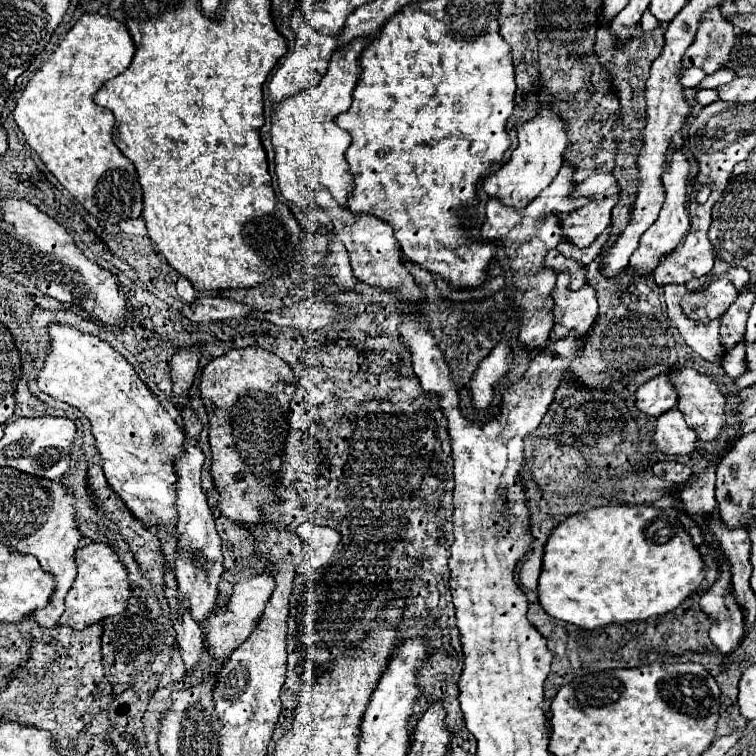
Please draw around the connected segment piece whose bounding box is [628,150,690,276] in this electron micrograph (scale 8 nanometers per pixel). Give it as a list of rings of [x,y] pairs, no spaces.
[[[670,150],[668,152],[668,160],[670,160],[670,166],[668,166],[668,172],[664,174],[664,188],[666,188],[666,200],[660,208],[660,216],[658,220],[642,234],[640,238],[640,246],[636,248],[634,256],[630,258],[630,264],[628,268],[632,268],[632,272],[640,274],[640,276],[650,276],[662,258],[670,256],[678,244],[682,242],[682,236],[688,232],[688,226],[690,226],[690,220],[686,216],[686,182],[688,182],[688,170],[690,170],[690,164],[686,160],[686,156],[682,154],[682,150]]]

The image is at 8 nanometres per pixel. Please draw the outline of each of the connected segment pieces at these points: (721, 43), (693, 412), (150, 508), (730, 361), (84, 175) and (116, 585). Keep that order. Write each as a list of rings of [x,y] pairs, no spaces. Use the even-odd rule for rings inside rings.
[[[712,6],[704,12],[700,20],[698,34],[692,46],[684,52],[684,68],[702,68],[706,74],[714,74],[724,60],[728,60],[728,52],[736,44],[734,26],[722,18],[720,8]]]
[[[674,366],[668,372],[668,378],[670,378],[670,384],[678,392],[676,408],[684,414],[688,428],[692,428],[698,434],[698,438],[704,440],[704,442],[718,438],[718,434],[720,434],[720,430],[724,426],[724,420],[726,420],[726,416],[724,416],[724,402],[726,402],[726,398],[720,394],[720,390],[710,380],[710,376],[700,374],[698,370],[692,370],[692,368]]]
[[[48,324],[46,326],[50,336],[50,352],[42,370],[36,376],[36,384],[48,396],[78,408],[84,418],[90,422],[92,436],[96,440],[96,450],[102,458],[102,470],[110,484],[110,488],[124,500],[126,508],[148,528],[162,530],[170,528],[174,532],[176,526],[176,492],[172,476],[172,462],[182,452],[184,434],[180,426],[170,418],[170,414],[160,406],[160,402],[152,396],[148,386],[138,378],[136,370],[104,340],[94,334],[80,332],[70,328],[68,324]]]
[[[744,342],[724,354],[722,368],[730,378],[736,378],[736,376],[740,376],[740,372],[744,372]]]
[[[98,12],[84,14],[72,30],[64,36],[56,52],[48,62],[32,76],[20,102],[16,104],[12,116],[18,128],[24,132],[30,148],[40,156],[46,168],[58,178],[58,182],[98,220],[118,224],[120,220],[138,218],[142,212],[142,188],[134,164],[118,150],[112,140],[114,116],[106,108],[98,108],[94,102],[94,92],[110,78],[122,74],[134,56],[134,42],[126,32],[126,26],[112,16],[102,16]]]
[[[88,544],[74,554],[78,576],[72,590],[66,596],[66,610],[60,616],[60,626],[70,626],[72,630],[84,630],[90,624],[96,624],[108,616],[120,614],[130,596],[128,570],[118,560],[116,552],[108,544]]]

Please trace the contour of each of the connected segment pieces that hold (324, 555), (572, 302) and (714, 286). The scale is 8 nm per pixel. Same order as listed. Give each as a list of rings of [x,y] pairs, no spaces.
[[[304,522],[294,530],[304,540],[302,564],[298,574],[316,572],[320,566],[330,562],[336,546],[340,544],[340,534],[328,526],[316,526],[314,522]]]
[[[558,274],[556,286],[552,290],[554,336],[556,338],[568,338],[568,336],[582,338],[588,334],[588,330],[592,328],[596,320],[598,302],[596,302],[596,294],[588,286],[576,292],[570,292],[566,288],[568,280],[570,280],[568,274]]]
[[[718,278],[712,284],[704,286],[702,290],[688,292],[682,298],[680,306],[686,318],[708,324],[720,318],[736,300],[736,296],[738,296],[738,290],[734,288],[734,284],[728,278]]]

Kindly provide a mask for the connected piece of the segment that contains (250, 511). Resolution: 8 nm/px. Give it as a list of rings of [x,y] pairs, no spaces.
[[[260,346],[230,350],[202,370],[200,394],[210,406],[210,474],[214,488],[220,492],[218,508],[240,526],[256,524],[260,516],[272,516],[274,484],[278,482],[288,436],[288,404],[294,392],[292,368]]]

